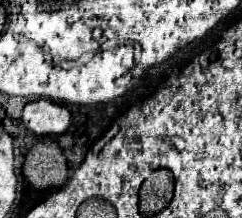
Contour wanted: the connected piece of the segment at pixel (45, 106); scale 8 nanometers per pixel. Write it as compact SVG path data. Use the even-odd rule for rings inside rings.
M34 100L24 106L22 120L26 128L38 136L62 134L70 124L70 112L50 100Z

